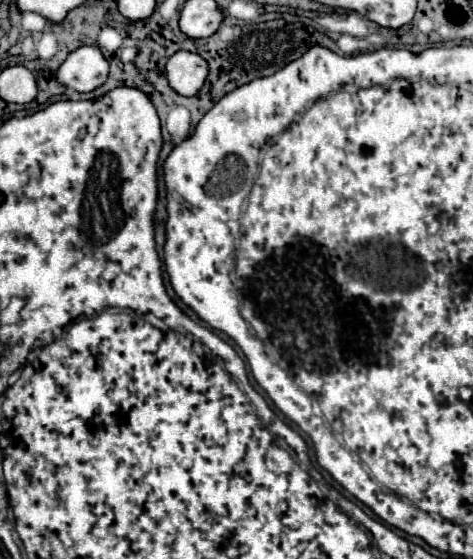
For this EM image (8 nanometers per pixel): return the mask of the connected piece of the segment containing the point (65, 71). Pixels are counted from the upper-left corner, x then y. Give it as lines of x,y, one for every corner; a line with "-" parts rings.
81,46
67,56
57,72
57,80
77,92
91,92
105,84
109,62
97,46

